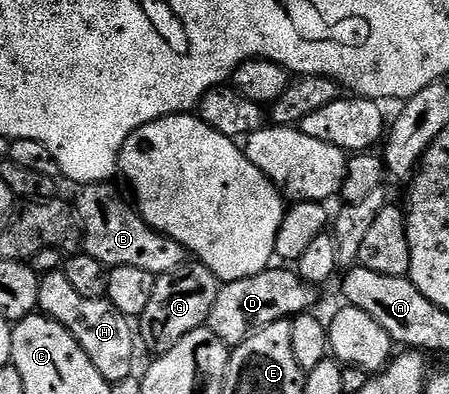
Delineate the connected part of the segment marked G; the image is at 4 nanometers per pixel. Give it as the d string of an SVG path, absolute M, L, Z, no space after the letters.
M188 263L172 273L158 274L153 299L149 299L149 307L145 307L137 321L137 333L142 344L144 341L152 349L152 354L167 353L177 347L185 335L204 328L207 316L213 311L213 303L217 303L220 288L220 278L214 277L201 263Z

